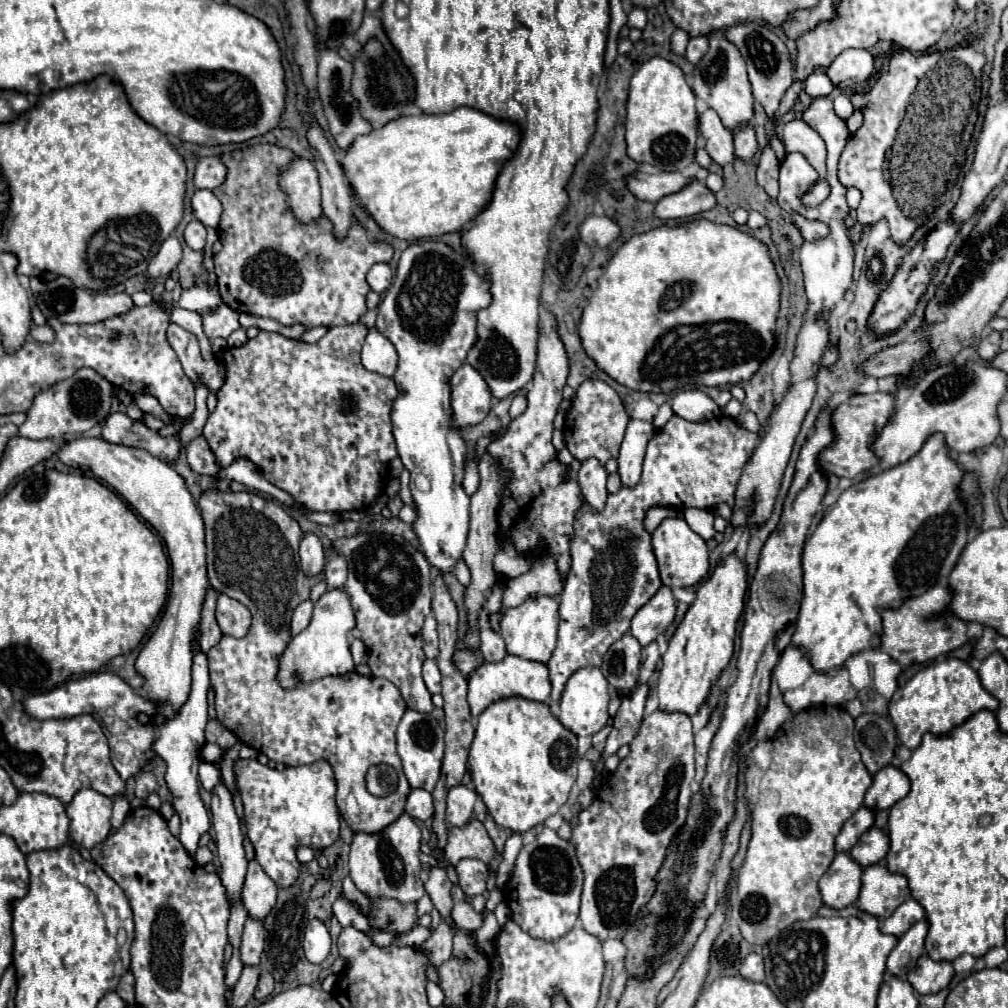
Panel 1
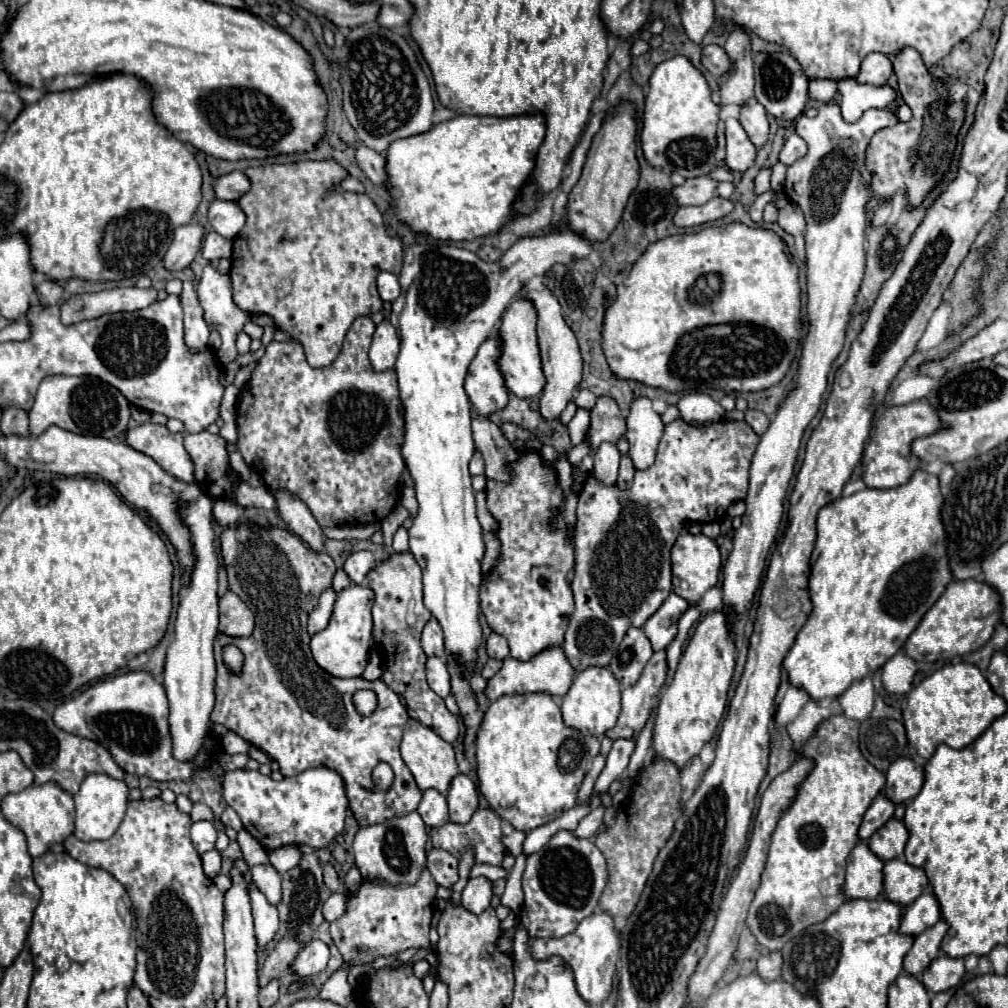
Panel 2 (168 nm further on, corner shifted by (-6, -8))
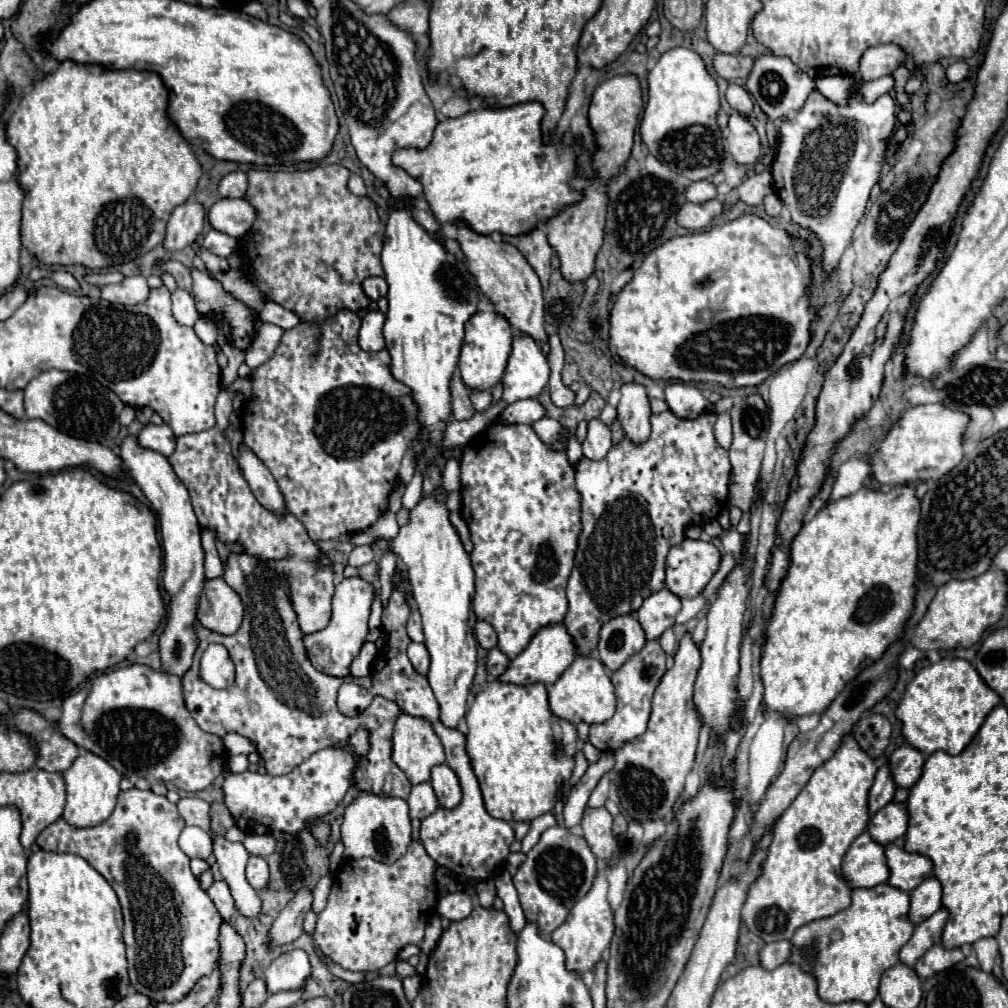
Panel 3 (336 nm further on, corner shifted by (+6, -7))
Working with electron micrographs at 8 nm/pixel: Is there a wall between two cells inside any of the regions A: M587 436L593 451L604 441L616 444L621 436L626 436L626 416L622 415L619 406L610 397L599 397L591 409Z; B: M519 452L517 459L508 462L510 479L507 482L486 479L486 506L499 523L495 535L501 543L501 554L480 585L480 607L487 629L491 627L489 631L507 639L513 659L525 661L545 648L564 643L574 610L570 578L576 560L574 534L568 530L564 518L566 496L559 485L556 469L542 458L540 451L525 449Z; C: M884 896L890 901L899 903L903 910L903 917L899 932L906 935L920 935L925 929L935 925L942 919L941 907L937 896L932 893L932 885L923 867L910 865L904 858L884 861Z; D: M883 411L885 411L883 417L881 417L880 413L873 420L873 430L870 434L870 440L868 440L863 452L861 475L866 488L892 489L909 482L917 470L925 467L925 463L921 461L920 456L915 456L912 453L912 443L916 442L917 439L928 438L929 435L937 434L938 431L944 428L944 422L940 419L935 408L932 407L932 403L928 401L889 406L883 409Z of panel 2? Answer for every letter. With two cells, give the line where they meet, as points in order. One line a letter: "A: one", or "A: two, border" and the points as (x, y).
A: one
B: one
C: two, border (931, 892), (923, 892), (904, 908)
D: one

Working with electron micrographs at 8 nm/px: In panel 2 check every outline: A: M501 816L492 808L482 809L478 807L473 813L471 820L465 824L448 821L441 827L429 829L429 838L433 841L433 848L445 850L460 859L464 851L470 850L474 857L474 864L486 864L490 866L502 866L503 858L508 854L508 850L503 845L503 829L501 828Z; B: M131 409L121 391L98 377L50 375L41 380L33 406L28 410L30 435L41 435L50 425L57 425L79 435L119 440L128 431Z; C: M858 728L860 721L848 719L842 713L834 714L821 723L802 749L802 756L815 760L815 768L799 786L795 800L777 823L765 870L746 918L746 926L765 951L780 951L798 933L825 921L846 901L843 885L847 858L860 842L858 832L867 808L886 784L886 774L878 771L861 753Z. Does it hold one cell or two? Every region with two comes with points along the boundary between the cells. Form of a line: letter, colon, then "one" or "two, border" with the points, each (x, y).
A: one
B: one
C: one

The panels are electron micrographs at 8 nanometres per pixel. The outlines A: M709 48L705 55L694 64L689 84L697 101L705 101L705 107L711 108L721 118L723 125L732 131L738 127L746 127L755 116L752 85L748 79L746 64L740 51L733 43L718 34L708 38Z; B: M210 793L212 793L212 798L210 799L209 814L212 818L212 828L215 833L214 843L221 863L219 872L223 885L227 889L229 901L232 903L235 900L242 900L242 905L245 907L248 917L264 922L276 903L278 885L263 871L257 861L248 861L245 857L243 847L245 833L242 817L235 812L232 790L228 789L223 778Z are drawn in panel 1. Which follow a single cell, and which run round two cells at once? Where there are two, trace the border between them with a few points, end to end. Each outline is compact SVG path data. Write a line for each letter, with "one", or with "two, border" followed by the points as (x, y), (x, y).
A: one
B: two, border (248, 861), (240, 891), (241, 899)

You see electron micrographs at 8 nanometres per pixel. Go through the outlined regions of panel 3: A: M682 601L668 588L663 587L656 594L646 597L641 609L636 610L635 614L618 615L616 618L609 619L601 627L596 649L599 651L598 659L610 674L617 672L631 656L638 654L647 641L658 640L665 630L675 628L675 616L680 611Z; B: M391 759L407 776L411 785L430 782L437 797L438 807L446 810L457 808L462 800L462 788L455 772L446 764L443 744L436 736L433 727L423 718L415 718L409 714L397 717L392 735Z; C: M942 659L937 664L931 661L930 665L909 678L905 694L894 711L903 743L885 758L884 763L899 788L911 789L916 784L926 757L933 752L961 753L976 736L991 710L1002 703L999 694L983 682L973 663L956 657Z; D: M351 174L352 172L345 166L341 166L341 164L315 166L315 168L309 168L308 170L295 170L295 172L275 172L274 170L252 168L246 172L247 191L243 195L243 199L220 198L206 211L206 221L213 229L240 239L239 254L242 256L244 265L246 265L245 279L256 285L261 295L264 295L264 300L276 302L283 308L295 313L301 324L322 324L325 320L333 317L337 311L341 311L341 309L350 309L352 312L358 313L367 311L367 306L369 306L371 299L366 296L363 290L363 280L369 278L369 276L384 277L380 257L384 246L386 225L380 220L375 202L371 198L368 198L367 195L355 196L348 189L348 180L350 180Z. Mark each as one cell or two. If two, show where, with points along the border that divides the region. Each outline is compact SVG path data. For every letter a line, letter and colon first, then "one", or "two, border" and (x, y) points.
A: two, border (635, 614), (640, 627), (647, 640)
B: two, border (445, 764), (437, 764), (430, 771), (430, 781)
C: two, border (903, 742), (905, 741), (915, 747), (925, 757)
D: two, border (241, 199), (244, 199), (252, 207), (255, 211), (255, 216), (250, 228), (239, 238)

